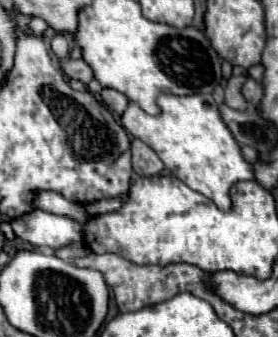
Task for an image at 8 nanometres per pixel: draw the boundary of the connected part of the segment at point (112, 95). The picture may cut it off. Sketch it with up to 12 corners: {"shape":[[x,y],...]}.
{"shape":[[110,88],[102,90],[102,102],[114,114],[124,114],[128,98]]}

